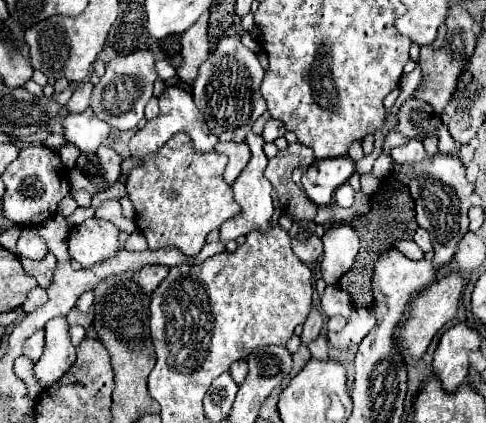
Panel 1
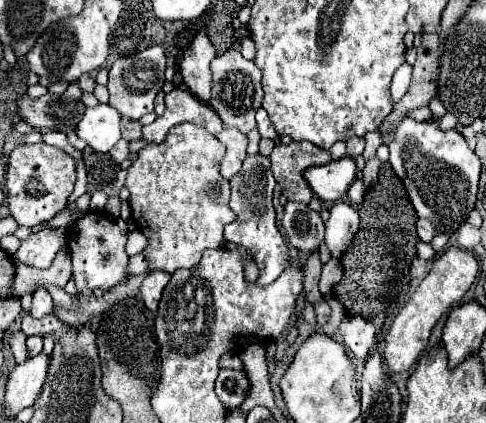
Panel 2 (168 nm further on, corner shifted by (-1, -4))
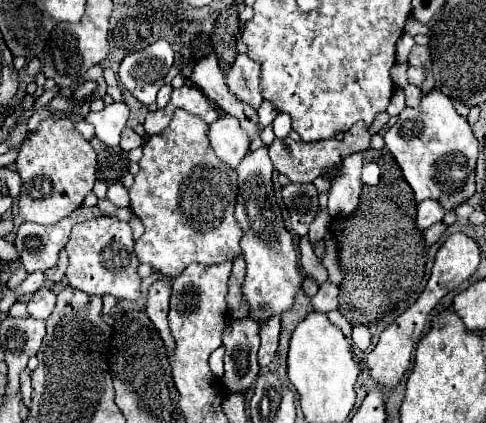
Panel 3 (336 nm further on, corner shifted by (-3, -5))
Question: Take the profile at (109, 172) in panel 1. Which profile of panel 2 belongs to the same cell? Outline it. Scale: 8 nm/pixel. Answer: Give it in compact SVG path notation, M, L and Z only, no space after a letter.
M120 139L114 147L112 147L112 151L110 151L110 155L112 155L112 159L116 161L116 163L122 163L128 155L130 155L130 151L128 151L128 147L130 147L130 143L126 141L126 139Z

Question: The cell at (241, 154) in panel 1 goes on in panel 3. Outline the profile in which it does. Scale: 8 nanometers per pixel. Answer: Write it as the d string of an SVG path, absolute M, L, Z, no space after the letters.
M222 116L216 122L212 122L208 136L216 156L230 168L236 168L242 162L250 146L248 134L232 116Z

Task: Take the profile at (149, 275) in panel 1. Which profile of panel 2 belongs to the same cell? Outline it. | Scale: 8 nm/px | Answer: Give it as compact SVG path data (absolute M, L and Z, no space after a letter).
M150 271L146 275L146 279L142 281L142 287L140 287L140 295L144 299L144 305L156 313L158 309L158 303L160 303L160 297L162 297L162 291L164 287L168 285L170 281L170 275L164 273L164 271Z

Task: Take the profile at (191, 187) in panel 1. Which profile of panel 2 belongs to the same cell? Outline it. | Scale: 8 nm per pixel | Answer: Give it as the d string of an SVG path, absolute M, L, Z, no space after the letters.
M190 123L174 125L162 145L148 143L138 153L136 161L128 169L126 187L130 191L128 203L132 207L132 217L148 239L142 255L146 257L150 271L166 271L172 275L176 269L194 267L200 263L204 249L218 249L224 243L224 225L236 221L236 215L228 207L230 183L220 175L222 157L222 143L206 129Z

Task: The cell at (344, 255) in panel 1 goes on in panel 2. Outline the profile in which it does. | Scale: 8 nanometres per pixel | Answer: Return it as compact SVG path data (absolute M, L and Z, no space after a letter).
M336 201L330 207L330 217L324 225L326 225L324 241L332 257L340 259L358 231L358 211L348 201Z

